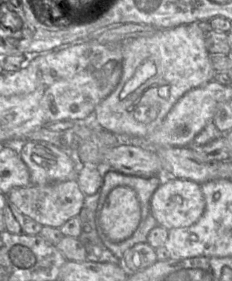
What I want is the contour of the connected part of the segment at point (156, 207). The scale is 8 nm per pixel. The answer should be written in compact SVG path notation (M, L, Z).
M165 177L151 197L150 208L158 225L168 230L188 227L205 209L201 185L191 180Z

